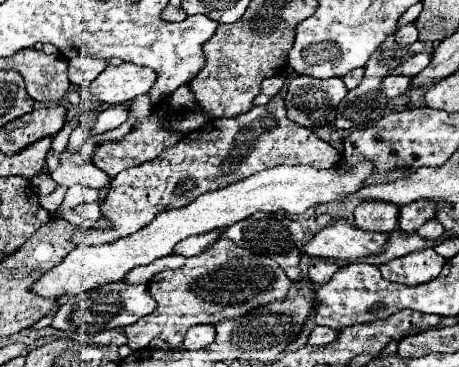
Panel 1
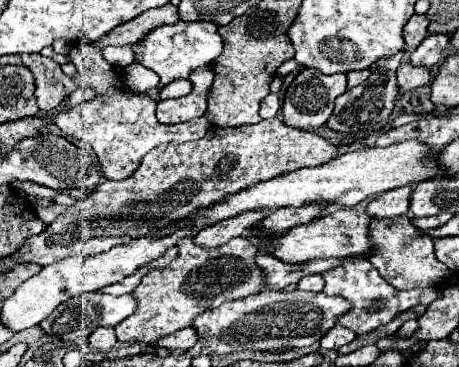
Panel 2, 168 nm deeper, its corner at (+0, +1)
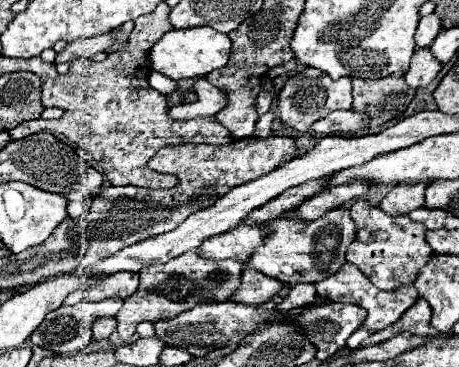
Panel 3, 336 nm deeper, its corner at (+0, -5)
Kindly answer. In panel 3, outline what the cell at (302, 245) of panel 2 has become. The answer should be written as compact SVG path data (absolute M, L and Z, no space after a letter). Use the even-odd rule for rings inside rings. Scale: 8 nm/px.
M335 208L327 212L323 218L315 222L293 222L287 220L287 216L279 216L275 220L267 222L267 228L271 230L271 236L261 244L247 266L253 266L255 270L283 280L285 284L299 284L299 282L319 282L331 274L335 274L347 260L345 252L347 246L355 240L355 222L347 208Z

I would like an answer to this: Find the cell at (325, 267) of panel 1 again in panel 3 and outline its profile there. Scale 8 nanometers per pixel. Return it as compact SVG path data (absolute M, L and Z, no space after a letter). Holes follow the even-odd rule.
M295 284L291 288L291 294L277 304L277 308L287 310L287 308L295 308L295 306L303 306L303 304L313 304L317 300L317 290L315 284Z

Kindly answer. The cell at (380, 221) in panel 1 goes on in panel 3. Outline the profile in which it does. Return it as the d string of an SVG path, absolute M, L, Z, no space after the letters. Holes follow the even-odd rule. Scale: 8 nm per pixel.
M427 182L419 184L397 184L379 204L385 214L409 214L415 208L425 204L425 186Z

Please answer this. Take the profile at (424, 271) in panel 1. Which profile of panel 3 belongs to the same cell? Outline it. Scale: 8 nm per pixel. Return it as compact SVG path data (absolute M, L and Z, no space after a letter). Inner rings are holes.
M365 200L351 206L351 216L359 230L357 238L347 248L347 260L353 262L381 290L395 290L415 284L419 270L433 256L433 250L425 240L427 228L411 222L409 216L389 216Z

